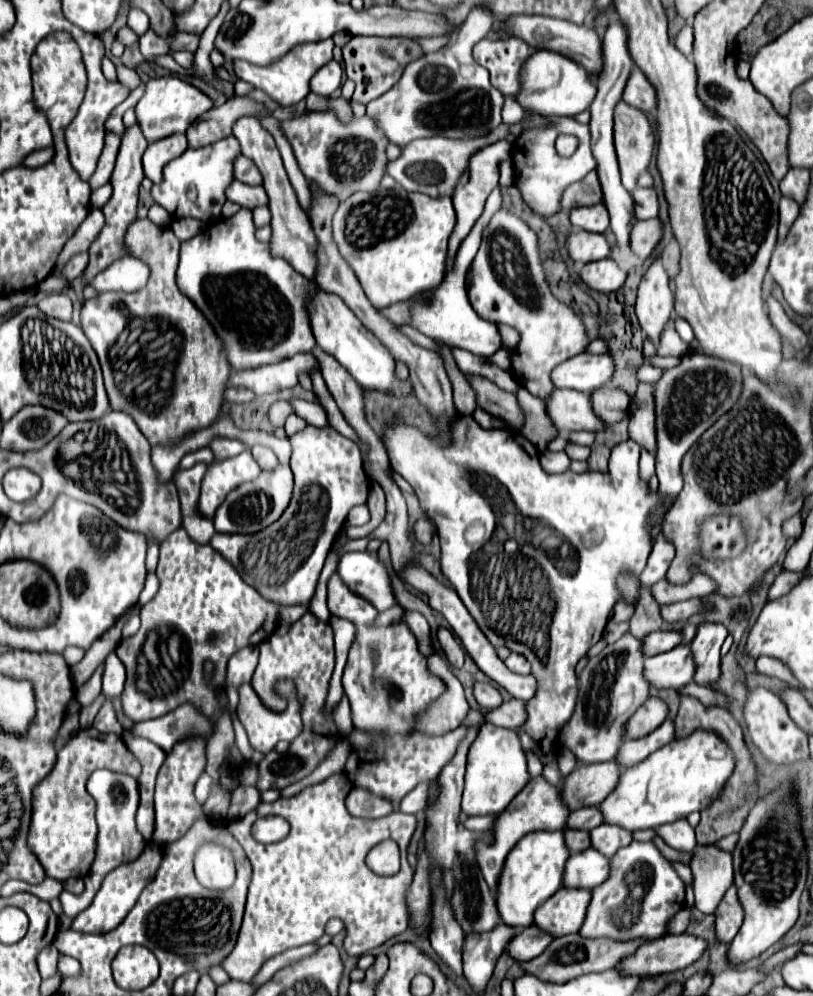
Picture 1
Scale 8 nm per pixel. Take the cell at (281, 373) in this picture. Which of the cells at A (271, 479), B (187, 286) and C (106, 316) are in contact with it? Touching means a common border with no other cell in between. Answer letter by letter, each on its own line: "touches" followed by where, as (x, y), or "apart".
A: apart
B: touches (270, 363)
C: touches (228, 377)

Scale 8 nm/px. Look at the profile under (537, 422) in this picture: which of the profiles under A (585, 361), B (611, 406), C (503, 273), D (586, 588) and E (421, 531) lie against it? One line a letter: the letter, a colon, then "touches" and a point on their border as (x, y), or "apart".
A: apart
B: apart
C: touches (531, 393)
D: touches (530, 441)
E: apart

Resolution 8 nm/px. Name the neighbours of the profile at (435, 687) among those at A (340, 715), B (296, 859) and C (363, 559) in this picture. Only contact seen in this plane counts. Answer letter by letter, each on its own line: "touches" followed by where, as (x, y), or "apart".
A: touches (351, 710)
B: touches (347, 779)
C: touches (355, 592)

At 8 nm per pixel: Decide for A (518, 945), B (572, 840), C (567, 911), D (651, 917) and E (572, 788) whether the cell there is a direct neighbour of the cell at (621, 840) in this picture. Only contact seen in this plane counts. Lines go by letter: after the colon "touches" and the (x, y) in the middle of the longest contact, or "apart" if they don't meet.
A: apart
B: touches (590, 838)
C: apart
D: touches (621, 847)
E: apart

